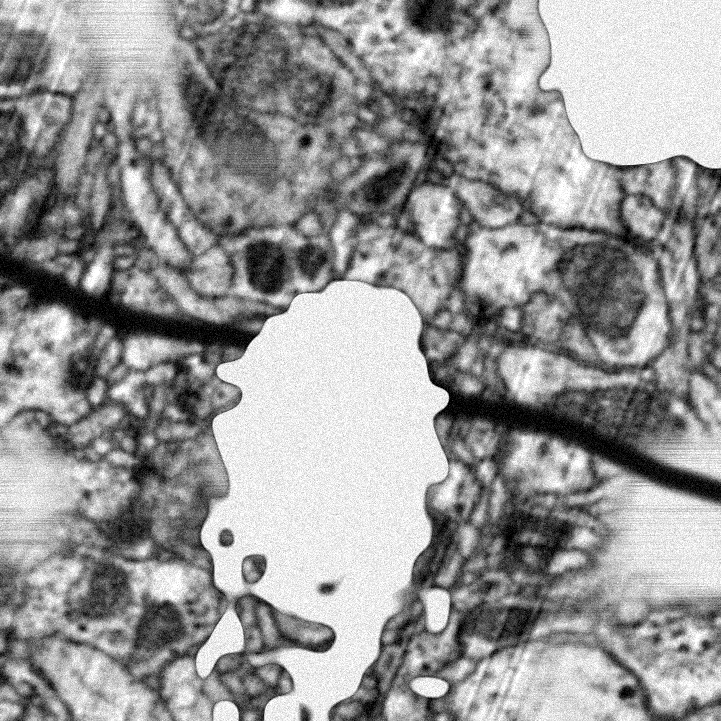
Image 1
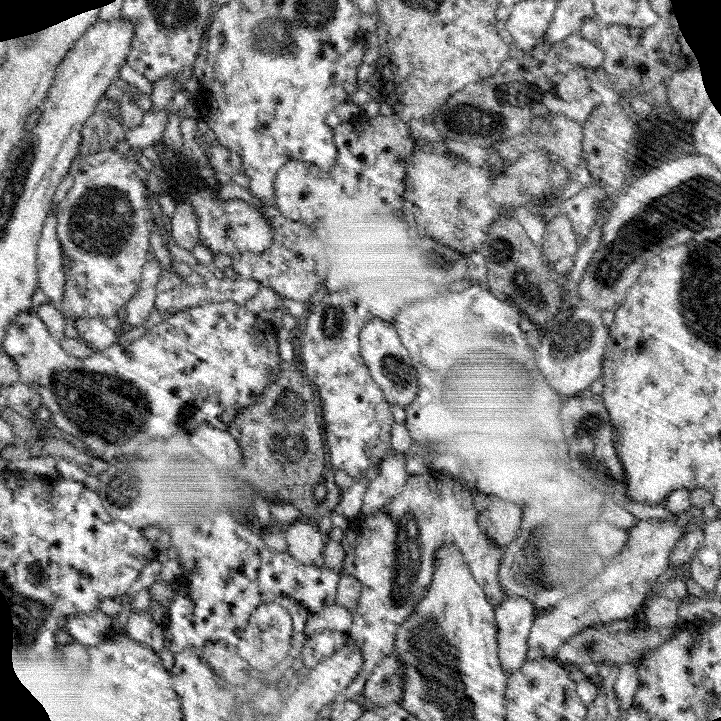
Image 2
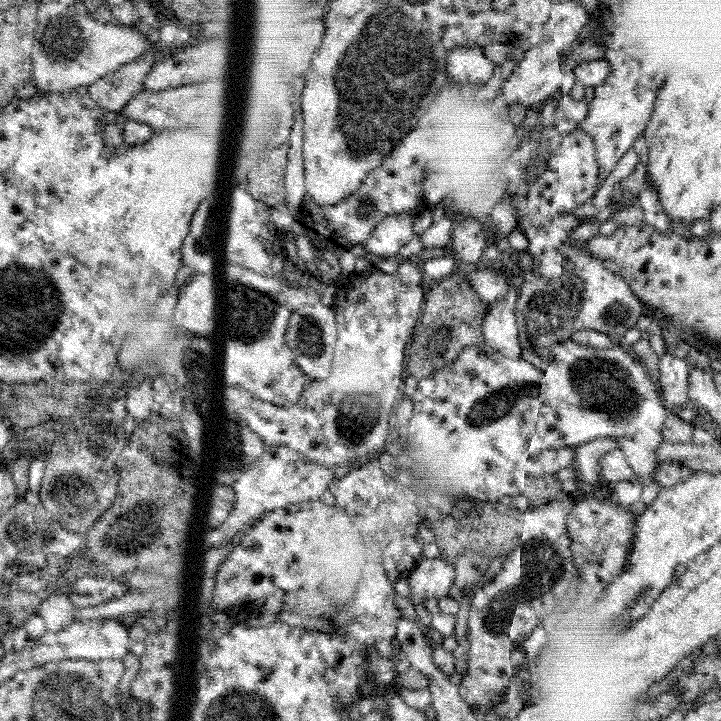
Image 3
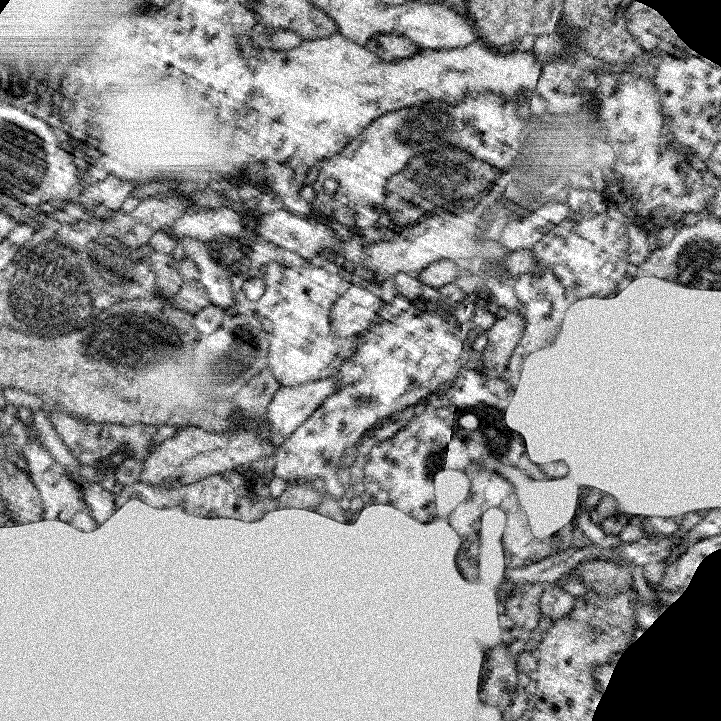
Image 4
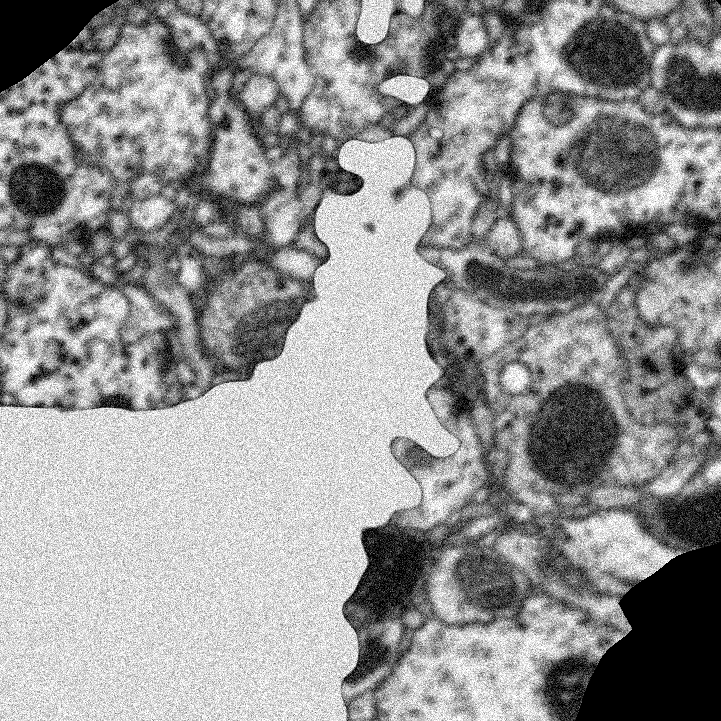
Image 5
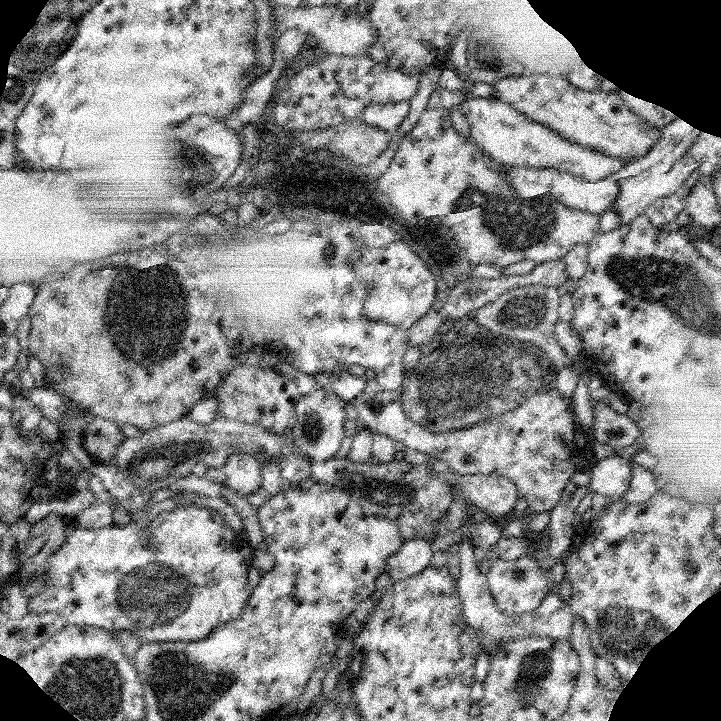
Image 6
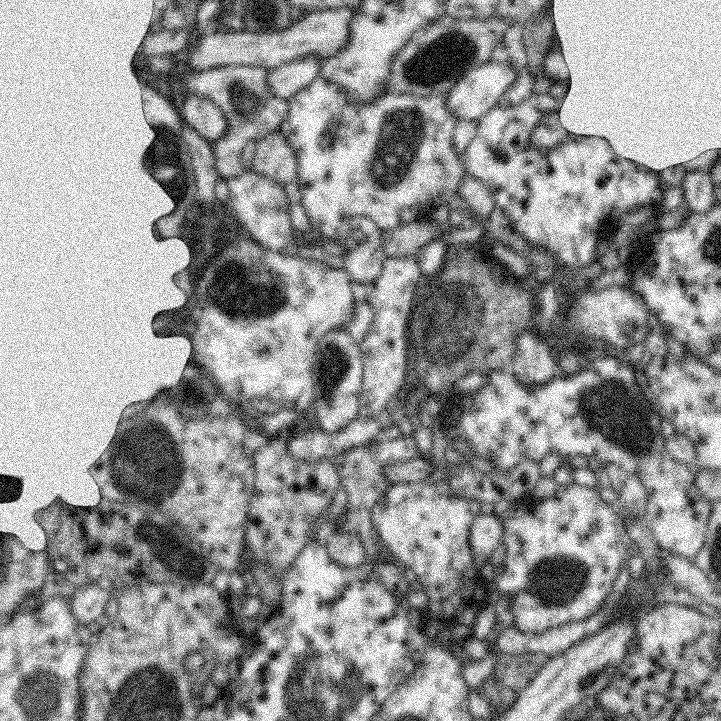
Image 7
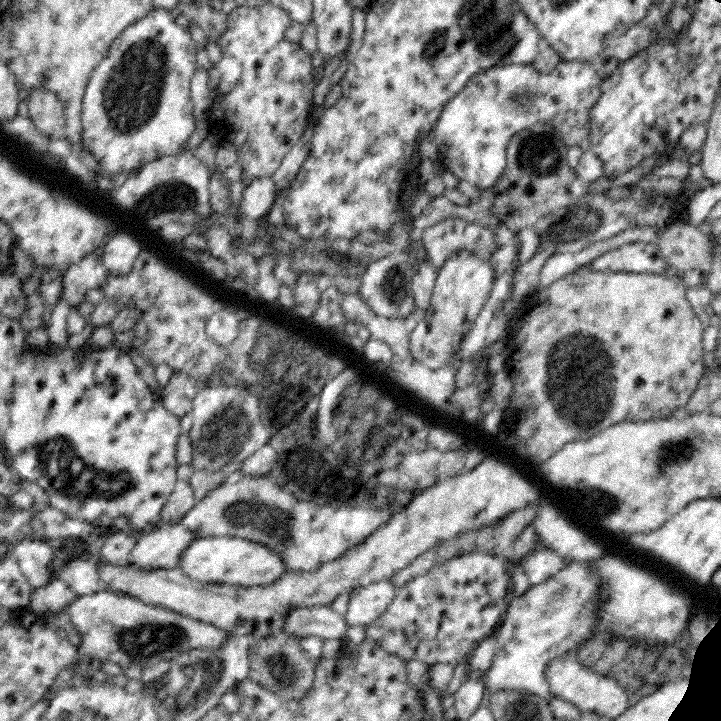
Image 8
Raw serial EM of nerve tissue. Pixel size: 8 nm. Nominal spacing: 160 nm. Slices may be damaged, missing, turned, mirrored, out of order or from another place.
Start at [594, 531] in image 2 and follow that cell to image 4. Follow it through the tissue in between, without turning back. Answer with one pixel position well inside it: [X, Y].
[390, 47]

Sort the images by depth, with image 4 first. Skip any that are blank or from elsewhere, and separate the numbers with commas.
4, 1, 3, 2, 7, 5, 6, 8

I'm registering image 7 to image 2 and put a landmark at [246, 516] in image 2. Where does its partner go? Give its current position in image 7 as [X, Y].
[524, 259]

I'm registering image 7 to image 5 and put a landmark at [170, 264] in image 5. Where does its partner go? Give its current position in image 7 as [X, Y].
[575, 291]

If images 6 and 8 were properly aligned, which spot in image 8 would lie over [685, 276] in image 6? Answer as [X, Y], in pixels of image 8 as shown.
[79, 492]

